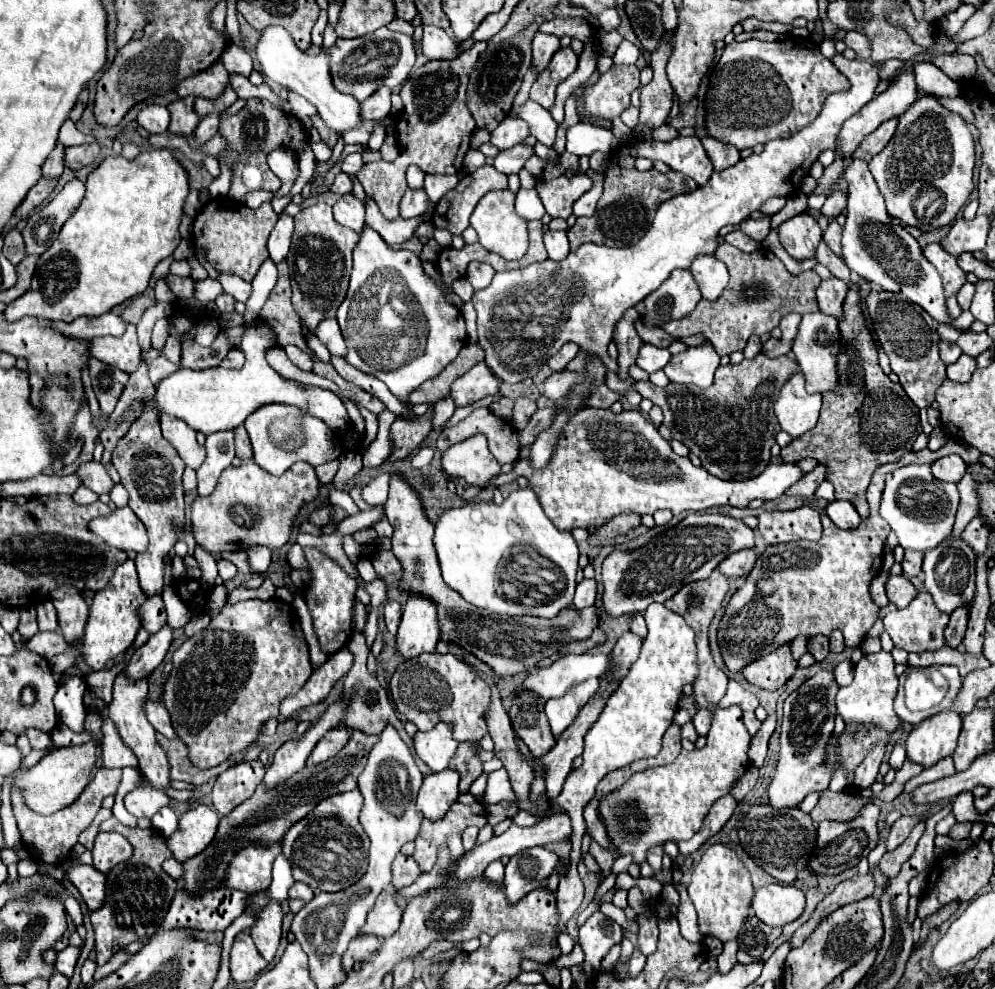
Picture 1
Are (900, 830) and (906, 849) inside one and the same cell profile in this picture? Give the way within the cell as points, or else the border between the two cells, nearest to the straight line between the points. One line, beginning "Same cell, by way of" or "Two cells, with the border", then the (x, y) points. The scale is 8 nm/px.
Two cells, with the border (887, 852), (899, 847), (908, 838), (916, 823), (925, 820)

